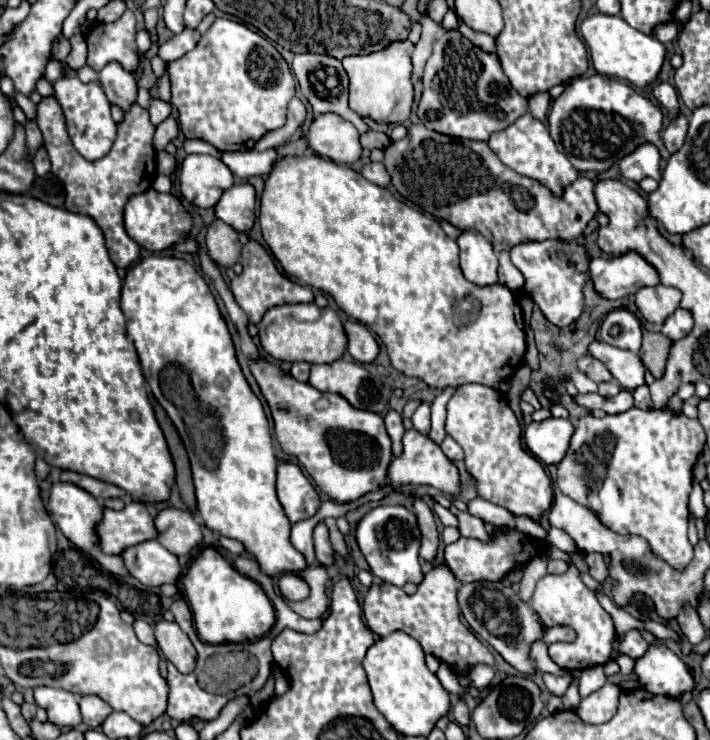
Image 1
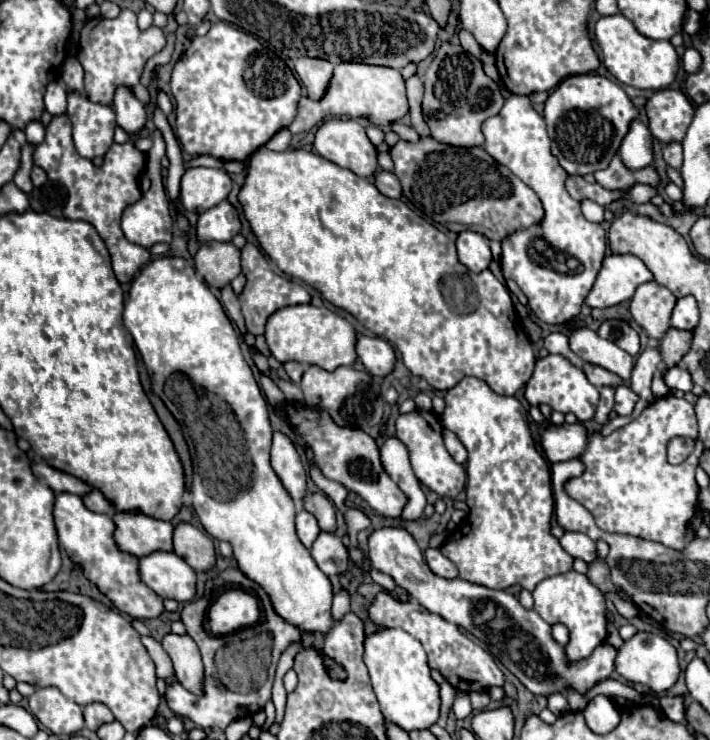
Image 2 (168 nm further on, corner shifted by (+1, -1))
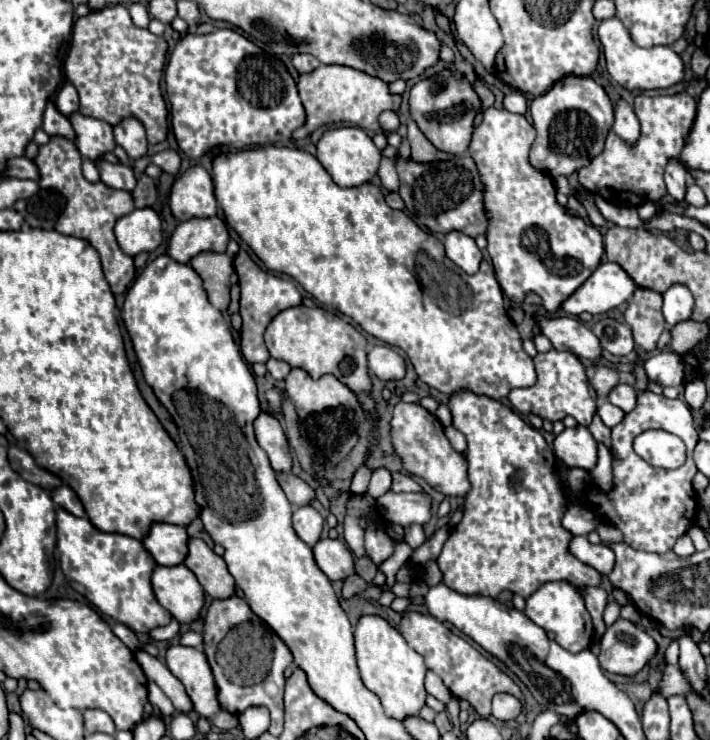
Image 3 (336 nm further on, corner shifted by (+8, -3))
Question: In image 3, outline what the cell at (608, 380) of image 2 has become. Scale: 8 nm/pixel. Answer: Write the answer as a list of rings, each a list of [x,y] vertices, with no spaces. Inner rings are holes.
[[[604,365],[586,367],[586,377],[588,377],[590,385],[594,387],[600,401],[606,399],[606,395],[618,385],[618,373],[610,367],[604,367]]]

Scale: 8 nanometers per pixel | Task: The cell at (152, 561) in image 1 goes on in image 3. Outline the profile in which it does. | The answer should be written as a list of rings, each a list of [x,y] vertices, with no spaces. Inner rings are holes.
[[[158,565],[152,571],[152,589],[158,603],[180,623],[190,623],[200,615],[204,605],[204,589],[188,567]]]

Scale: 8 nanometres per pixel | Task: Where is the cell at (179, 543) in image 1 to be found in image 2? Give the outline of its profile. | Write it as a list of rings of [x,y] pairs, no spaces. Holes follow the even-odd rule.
[[[179,523],[175,527],[173,545],[175,545],[175,553],[199,573],[209,571],[217,563],[215,545],[211,537],[189,523]]]

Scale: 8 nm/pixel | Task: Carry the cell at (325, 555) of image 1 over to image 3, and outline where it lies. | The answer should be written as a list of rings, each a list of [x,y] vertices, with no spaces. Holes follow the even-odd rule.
[[[320,539],[314,545],[314,561],[330,581],[342,581],[354,573],[352,551],[338,539]]]

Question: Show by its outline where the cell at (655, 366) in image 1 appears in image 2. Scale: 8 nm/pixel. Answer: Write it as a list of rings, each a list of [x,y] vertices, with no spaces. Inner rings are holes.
[[[671,327],[659,343],[663,365],[665,367],[677,365],[683,359],[683,355],[691,349],[691,339],[693,339],[693,331],[681,331]]]

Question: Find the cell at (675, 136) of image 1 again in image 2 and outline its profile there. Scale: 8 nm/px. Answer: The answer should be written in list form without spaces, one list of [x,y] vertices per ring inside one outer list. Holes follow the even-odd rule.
[[[671,143],[671,145],[665,145],[663,147],[663,159],[669,167],[673,169],[681,169],[683,165],[683,149],[681,149],[681,143]]]

